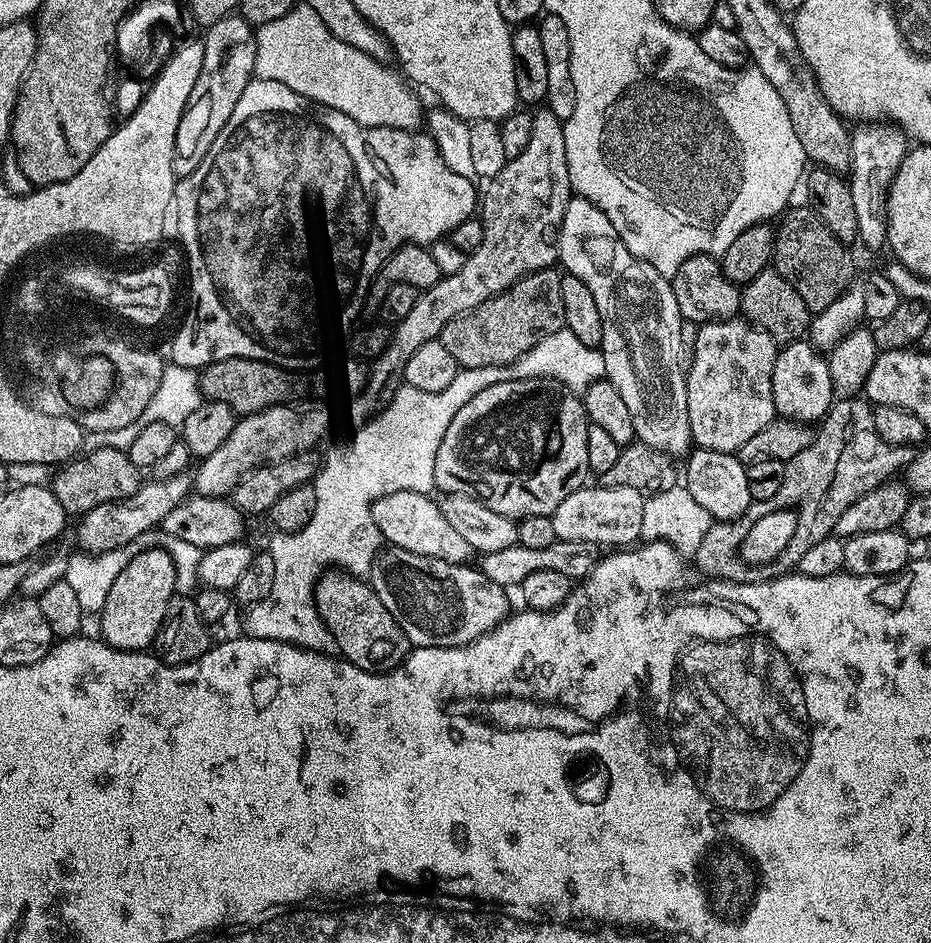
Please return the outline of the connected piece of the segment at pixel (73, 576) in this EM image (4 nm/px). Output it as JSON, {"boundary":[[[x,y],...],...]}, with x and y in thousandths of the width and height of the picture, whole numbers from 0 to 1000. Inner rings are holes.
{"boundary":[[[171,559],[159,560],[157,563],[148,566],[147,571],[142,572],[135,579],[125,580],[122,583],[114,584],[105,590],[97,590],[95,586],[79,585],[74,589],[74,596],[70,607],[69,616],[81,627],[86,635],[92,651],[105,651],[113,642],[114,632],[118,628],[122,614],[135,602],[141,592],[155,586],[158,582],[178,581],[188,596],[188,629],[190,631],[205,631],[212,622],[212,600],[218,590],[218,584],[197,574],[195,571],[189,571],[187,567],[178,566]]]}

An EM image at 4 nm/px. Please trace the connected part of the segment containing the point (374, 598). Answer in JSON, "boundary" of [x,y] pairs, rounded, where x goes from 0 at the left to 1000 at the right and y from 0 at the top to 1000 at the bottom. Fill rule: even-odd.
{"boundary":[[[352,604],[337,620],[339,648],[361,679],[364,695],[394,713],[419,713],[431,707],[440,690],[432,664],[410,643],[410,634],[388,612],[368,604]]]}

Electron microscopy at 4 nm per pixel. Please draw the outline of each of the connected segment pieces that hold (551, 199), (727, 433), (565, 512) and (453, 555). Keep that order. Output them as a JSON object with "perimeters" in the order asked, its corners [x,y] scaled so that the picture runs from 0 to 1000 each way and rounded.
{"perimeters":[[[[583,115],[579,116],[580,120],[577,118],[573,122],[571,145],[565,159],[549,166],[539,176],[539,180],[535,180],[535,185],[523,192],[524,200],[521,204],[519,200],[513,225],[518,230],[520,251],[512,263],[502,268],[499,281],[485,293],[485,301],[494,301],[494,305],[498,305],[498,322],[508,322],[512,327],[536,310],[544,309],[565,291],[594,283],[598,279],[602,243],[606,240],[606,230],[612,224],[610,211],[615,211],[617,205],[608,176],[606,133],[603,124],[599,125],[591,116]]],[[[799,337],[765,339],[747,351],[748,374],[738,391],[737,409],[744,468],[753,475],[794,480],[799,470],[816,456],[823,456],[836,441],[829,403],[835,357]]],[[[628,515],[607,528],[599,541],[593,543],[595,566],[598,573],[634,575],[652,579],[679,579],[687,573],[693,523],[677,515]]],[[[424,522],[403,531],[397,542],[409,569],[418,578],[435,581],[445,587],[465,590],[484,598],[503,598],[509,590],[505,575],[501,575],[501,571],[496,571],[496,566],[483,558],[472,533],[464,528],[453,522]]]]}

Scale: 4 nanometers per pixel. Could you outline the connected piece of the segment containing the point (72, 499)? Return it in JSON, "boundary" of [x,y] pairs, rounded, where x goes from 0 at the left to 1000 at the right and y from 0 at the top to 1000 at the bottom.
{"boundary":[[[118,474],[95,477],[85,486],[72,489],[59,502],[58,521],[62,532],[67,532],[67,541],[74,548],[85,549],[91,547],[97,541],[101,541],[101,537],[124,534],[125,531],[140,528],[150,517],[153,512],[150,503],[153,503],[153,496],[141,488],[136,478]]]}

